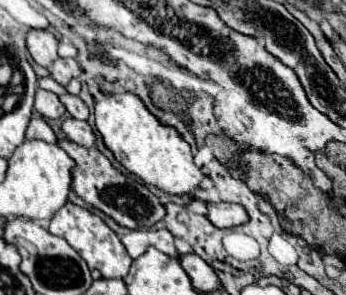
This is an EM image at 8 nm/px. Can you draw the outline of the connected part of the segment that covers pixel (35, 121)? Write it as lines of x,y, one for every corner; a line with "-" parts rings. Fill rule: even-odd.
32,116
30,124
28,124
28,130
26,130
26,138
32,140
32,138
38,138
38,140
44,140
44,142
58,142
56,136
54,136
54,130
50,128
50,124
42,118
42,116

